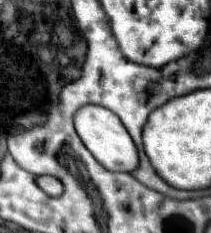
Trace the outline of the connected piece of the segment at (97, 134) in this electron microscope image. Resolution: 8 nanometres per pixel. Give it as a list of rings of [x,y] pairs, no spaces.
[[[87,105],[87,107],[79,109],[75,115],[75,129],[77,129],[81,141],[85,143],[85,147],[91,151],[91,155],[109,171],[131,173],[139,167],[139,151],[133,143],[131,135],[127,133],[127,129],[119,121],[119,117],[115,113],[111,113],[109,109],[95,107],[95,105]]]

